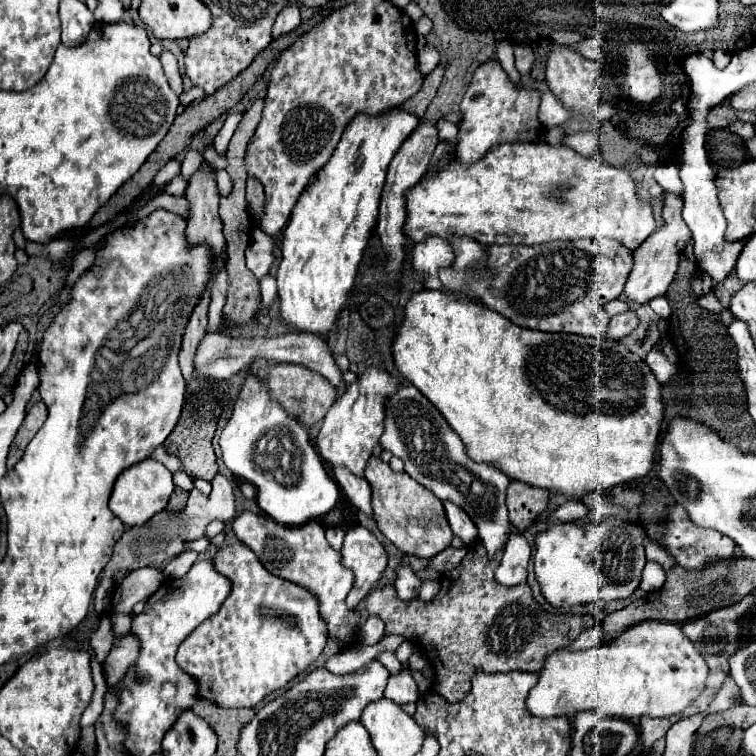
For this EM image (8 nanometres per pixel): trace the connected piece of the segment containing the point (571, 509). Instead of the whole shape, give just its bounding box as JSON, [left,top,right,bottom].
[548,500,587,526]

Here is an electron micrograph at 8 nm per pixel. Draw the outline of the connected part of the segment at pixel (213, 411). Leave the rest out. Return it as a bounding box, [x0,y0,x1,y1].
[164,376,222,480]

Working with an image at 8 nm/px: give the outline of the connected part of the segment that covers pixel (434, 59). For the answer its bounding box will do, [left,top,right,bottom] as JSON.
[418,46,440,74]

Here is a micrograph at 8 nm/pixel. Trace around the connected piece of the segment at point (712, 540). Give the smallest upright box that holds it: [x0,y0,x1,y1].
[664,506,734,568]

